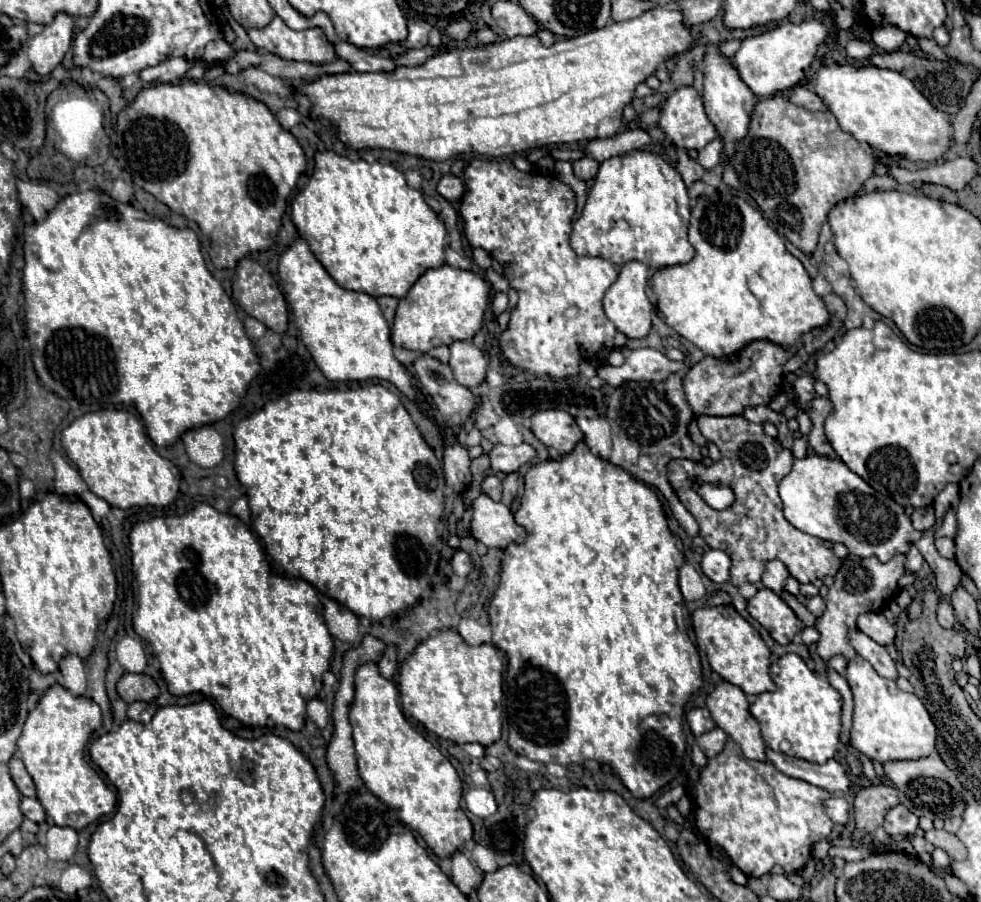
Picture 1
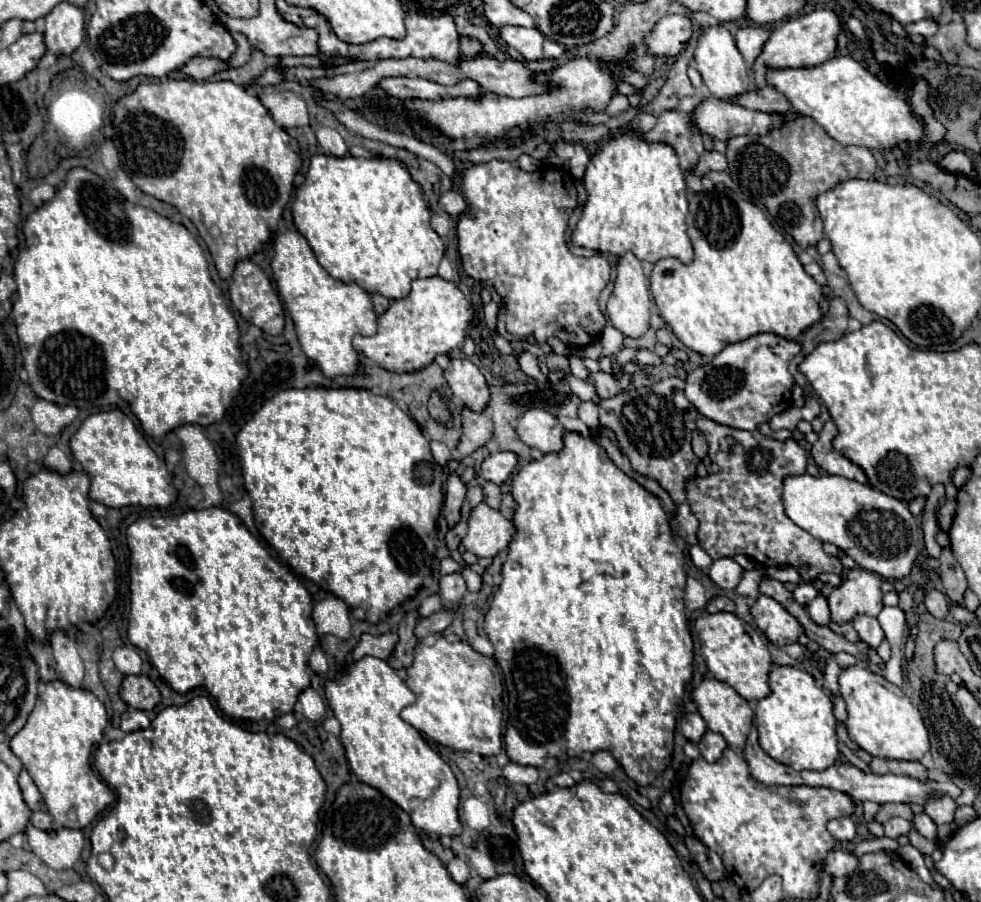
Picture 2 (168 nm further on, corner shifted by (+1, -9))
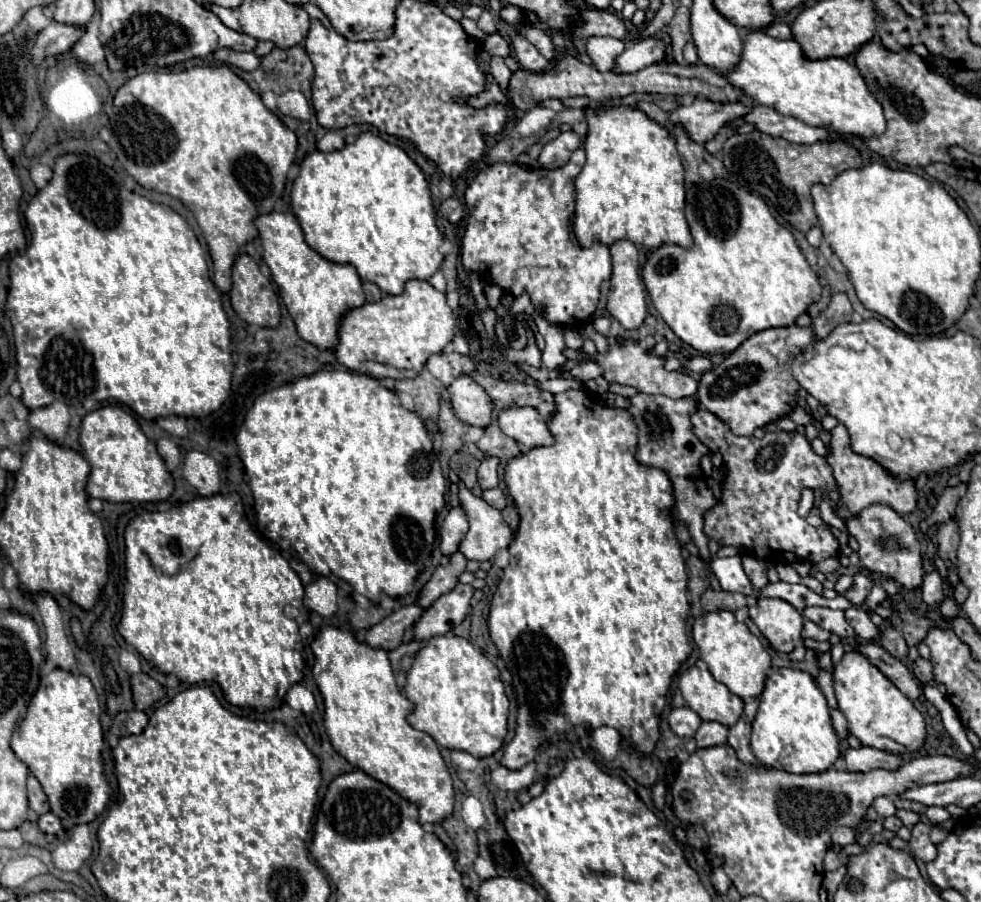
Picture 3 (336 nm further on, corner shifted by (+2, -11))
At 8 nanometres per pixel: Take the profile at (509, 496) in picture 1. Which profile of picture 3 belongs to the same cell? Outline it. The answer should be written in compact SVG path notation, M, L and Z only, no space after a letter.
M506 505L504 509L502 509L502 517L504 517L504 521L510 525L510 529L512 531L516 531L516 527L518 527L518 515L516 515L518 511L516 511L516 507L514 505Z

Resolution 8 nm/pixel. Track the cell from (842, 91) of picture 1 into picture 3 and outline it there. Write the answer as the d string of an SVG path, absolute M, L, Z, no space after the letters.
M748 31L742 59L728 79L744 89L752 101L774 107L778 113L796 117L812 127L824 127L836 135L844 133L870 139L886 131L882 105L868 89L858 67L840 57L810 61L802 55L796 41L778 41L762 31Z

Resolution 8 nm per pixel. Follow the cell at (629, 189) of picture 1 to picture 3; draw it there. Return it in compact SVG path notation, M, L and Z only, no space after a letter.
M630 107L588 111L588 127L584 141L586 163L576 177L574 233L578 243L582 247L590 247L594 241L610 245L626 239L646 251L654 251L662 245L690 249L694 241L684 217L684 168L676 151L676 141L668 129L650 121L640 109Z

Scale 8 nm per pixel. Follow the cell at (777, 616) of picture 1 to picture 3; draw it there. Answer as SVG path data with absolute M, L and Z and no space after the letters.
M758 597L758 603L750 607L750 619L756 623L760 633L770 641L770 645L778 653L790 653L800 641L802 641L802 625L804 617L786 601L782 599L770 599L770 597Z

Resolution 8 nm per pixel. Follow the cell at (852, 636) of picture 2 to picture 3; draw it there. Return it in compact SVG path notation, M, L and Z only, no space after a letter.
M808 607L804 609L804 617L814 621L828 633L836 633L840 639L846 639L846 629L852 629L844 617L844 611L832 611L826 607Z

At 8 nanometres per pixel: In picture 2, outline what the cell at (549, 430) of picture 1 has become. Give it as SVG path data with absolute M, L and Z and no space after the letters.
M545 409L525 411L515 427L519 439L529 447L537 447L541 453L553 453L563 449L565 429Z

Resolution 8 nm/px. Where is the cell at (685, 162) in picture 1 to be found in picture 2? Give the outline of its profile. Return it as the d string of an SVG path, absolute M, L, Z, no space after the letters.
M713 149L713 151L705 151L703 157L699 157L699 161L697 161L697 169L695 169L695 173L703 177L707 171L713 171L713 169L715 169L715 171L724 170L725 167L727 167L727 163L725 160L726 158L721 157L722 155L724 154L715 151L715 149Z

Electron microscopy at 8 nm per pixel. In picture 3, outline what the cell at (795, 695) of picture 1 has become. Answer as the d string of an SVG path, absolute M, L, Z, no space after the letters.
M778 669L766 679L760 707L752 723L752 753L760 763L788 773L822 773L840 757L838 737L830 721L826 697L814 679L798 669Z

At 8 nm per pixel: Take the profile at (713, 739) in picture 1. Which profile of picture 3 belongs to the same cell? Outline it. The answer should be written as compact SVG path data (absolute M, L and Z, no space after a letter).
M706 721L700 725L700 729L694 735L698 749L708 749L708 747L716 747L716 745L724 745L728 739L728 727L714 723L714 721Z

